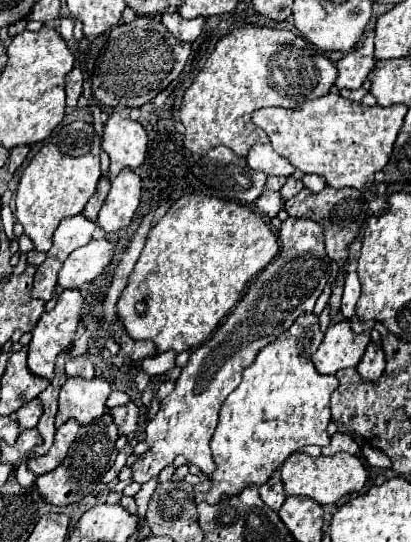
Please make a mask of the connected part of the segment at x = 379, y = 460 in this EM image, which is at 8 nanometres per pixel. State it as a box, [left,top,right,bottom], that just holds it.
[362,445,392,469]

